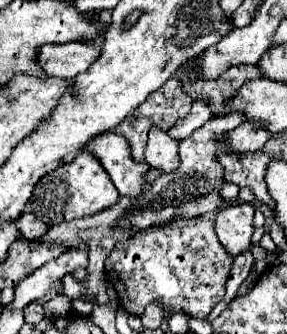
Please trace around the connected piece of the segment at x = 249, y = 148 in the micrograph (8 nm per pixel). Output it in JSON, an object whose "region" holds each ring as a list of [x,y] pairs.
{"region":[[[243,122],[239,128],[233,128],[231,132],[227,132],[225,148],[231,152],[237,152],[237,154],[257,152],[259,148],[263,148],[263,144],[269,138],[271,138],[271,134],[267,130],[263,130],[261,124]]]}

